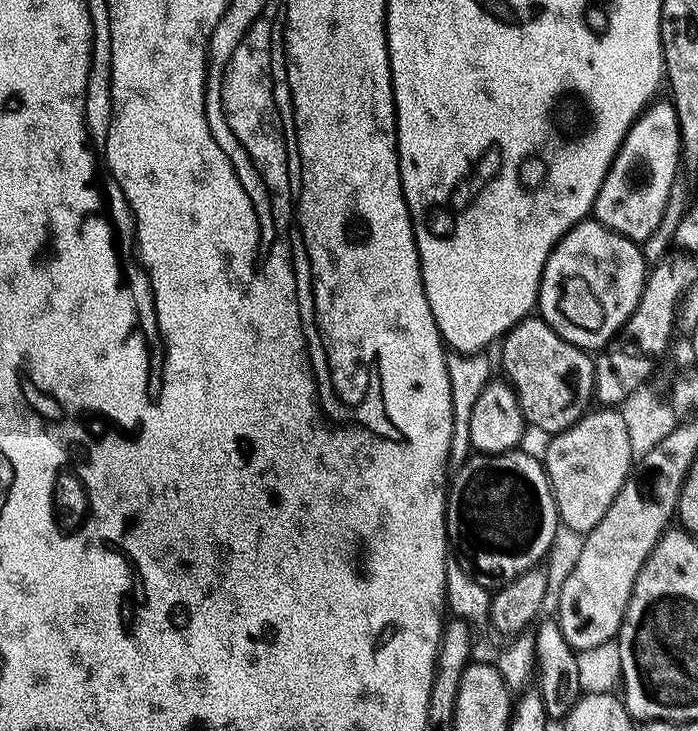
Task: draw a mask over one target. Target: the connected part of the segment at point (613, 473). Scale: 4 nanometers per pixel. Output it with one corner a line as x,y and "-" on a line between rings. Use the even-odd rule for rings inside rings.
618,410
596,411
600,412
589,411
565,432
555,433
549,439
552,441
544,448
544,456
542,455
542,463
552,487
561,525
572,532
580,532
579,534
587,534
594,530
594,526
598,526
598,522
602,522
602,514
610,510
610,502
618,498
618,490
624,488
634,467
631,460
630,437
622,414

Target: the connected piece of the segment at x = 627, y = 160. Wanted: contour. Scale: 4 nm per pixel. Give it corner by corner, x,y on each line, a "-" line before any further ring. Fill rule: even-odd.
657,99
636,117
626,138
620,143
610,170
598,190
596,201
592,204
595,219
610,230
631,240
642,242
646,238
650,238
650,234
654,234
654,230
658,230
658,222
662,222
662,210
666,210
666,198
670,198
670,186
674,186
674,178
678,174
681,164
680,127
676,111
671,99

